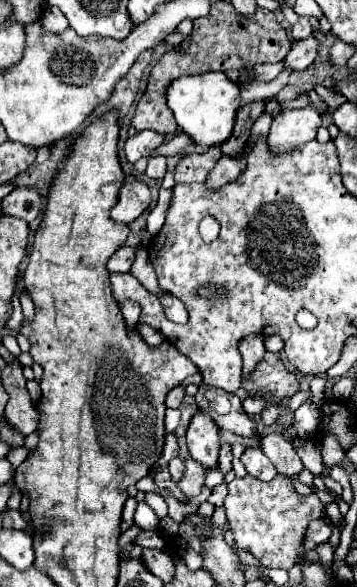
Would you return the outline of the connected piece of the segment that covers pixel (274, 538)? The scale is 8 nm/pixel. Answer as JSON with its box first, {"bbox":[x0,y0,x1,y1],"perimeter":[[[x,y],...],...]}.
{"bbox":[223,474,323,568],"perimeter":[[[247,474],[243,478],[235,478],[227,486],[229,492],[223,506],[237,546],[251,552],[265,568],[295,566],[295,560],[303,556],[303,534],[309,522],[323,514],[323,504],[317,494],[297,494],[291,478],[285,476],[275,476],[271,482],[261,482]]]}

